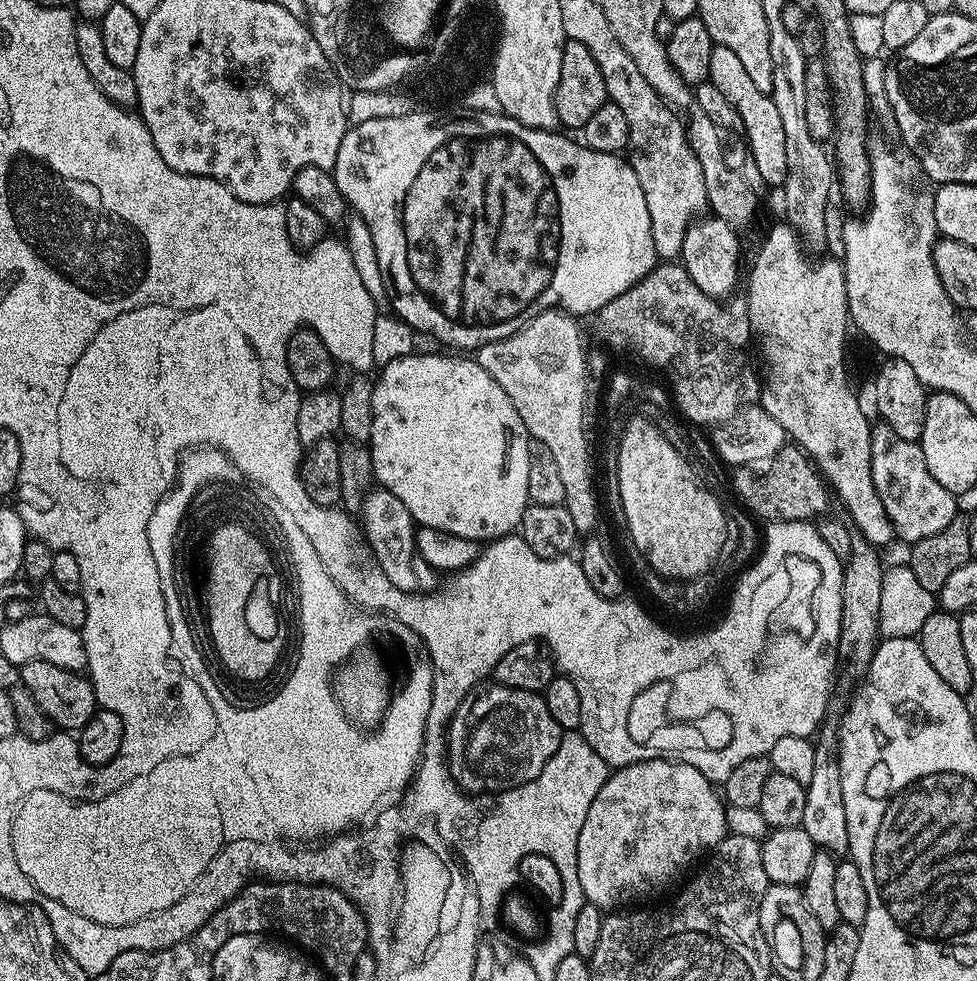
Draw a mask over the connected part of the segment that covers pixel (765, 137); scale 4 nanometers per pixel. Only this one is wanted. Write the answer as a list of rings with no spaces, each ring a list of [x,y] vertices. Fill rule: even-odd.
[[[721,44],[713,47],[710,54],[710,74],[708,80],[714,86],[718,86],[719,92],[724,95],[738,110],[738,118],[742,118],[742,136],[748,139],[747,155],[758,166],[758,172],[762,174],[765,185],[783,186],[786,182],[786,138],[782,131],[782,121],[771,96],[762,94],[758,86],[749,77],[742,61],[730,50]]]

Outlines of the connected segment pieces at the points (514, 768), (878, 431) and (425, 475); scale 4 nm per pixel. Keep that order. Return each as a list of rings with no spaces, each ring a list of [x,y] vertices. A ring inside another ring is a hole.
[[[487,682],[462,698],[462,706],[458,706],[448,724],[448,733],[451,735],[452,755],[448,768],[454,782],[460,780],[468,788],[496,788],[534,776],[540,770],[540,765],[548,762],[558,750],[562,729],[558,722],[554,722],[554,714],[550,714],[550,706],[546,706],[541,693]]]
[[[880,422],[872,430],[870,454],[874,490],[878,490],[878,498],[882,498],[882,506],[886,506],[892,531],[899,539],[901,536],[907,542],[915,542],[930,538],[930,534],[946,530],[946,526],[950,526],[950,522],[957,519],[957,497],[950,490],[946,490],[946,486],[941,486],[934,474],[930,474],[926,458],[917,441],[898,438],[898,434],[894,434],[888,424]]]
[[[448,354],[452,356],[411,356],[399,357],[388,365],[379,369],[380,377],[375,377],[373,388],[373,426],[370,447],[372,450],[372,465],[374,466],[374,480],[379,487],[390,490],[394,498],[399,498],[402,506],[410,510],[413,521],[419,526],[434,526],[434,530],[446,530],[450,534],[458,534],[458,538],[470,538],[481,542],[491,542],[502,536],[515,533],[520,526],[520,520],[530,503],[528,499],[528,487],[526,477],[530,474],[530,450],[528,449],[529,434],[528,427],[522,422],[518,410],[514,410],[514,402],[478,366],[474,358],[466,357],[464,354]]]

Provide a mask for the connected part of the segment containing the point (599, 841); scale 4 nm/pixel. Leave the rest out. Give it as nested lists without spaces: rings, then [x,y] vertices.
[[[643,760],[627,764],[624,768],[615,769],[609,775],[607,782],[598,790],[598,798],[590,806],[590,814],[586,814],[586,822],[582,825],[582,834],[578,834],[578,882],[584,891],[584,899],[601,910],[620,910],[625,906],[632,906],[635,900],[648,900],[659,892],[664,892],[700,855],[711,853],[725,836],[729,835],[728,816],[724,813],[725,801],[721,793],[714,789],[713,781],[707,780],[701,772],[689,764],[681,764],[675,760]]]

